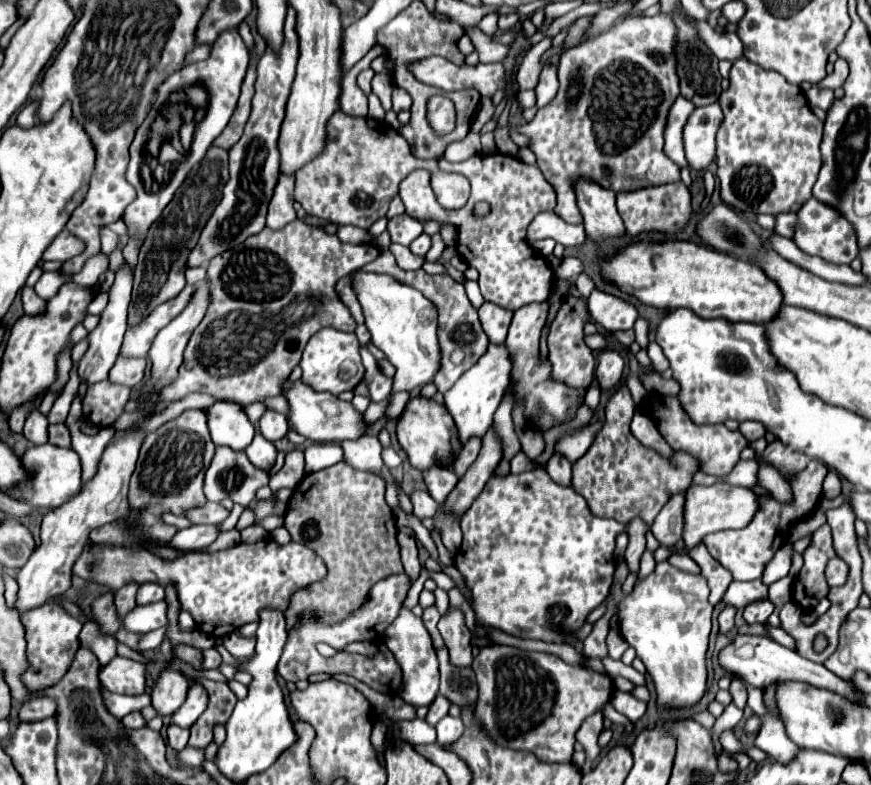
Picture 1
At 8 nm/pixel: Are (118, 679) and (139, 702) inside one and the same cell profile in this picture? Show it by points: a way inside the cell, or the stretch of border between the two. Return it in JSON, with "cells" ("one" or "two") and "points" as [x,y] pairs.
{"cells":"two","points":[[100,685],[105,686],[105,688],[108,691],[122,695],[143,695],[148,691]]}

